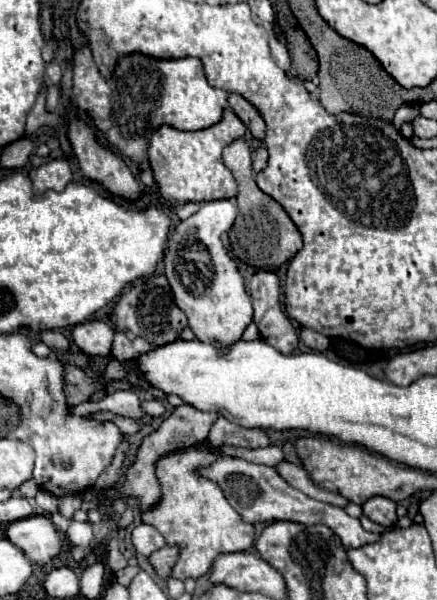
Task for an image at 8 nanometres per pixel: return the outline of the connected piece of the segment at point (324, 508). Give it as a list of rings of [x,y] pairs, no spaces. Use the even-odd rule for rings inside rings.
[[[219,456],[213,464],[195,470],[197,476],[205,476],[209,480],[213,480],[225,494],[227,502],[241,514],[241,518],[249,524],[261,524],[261,522],[277,522],[277,520],[291,520],[291,522],[299,522],[299,524],[325,524],[329,526],[343,542],[345,548],[355,548],[355,546],[365,546],[371,542],[377,542],[381,538],[381,534],[373,534],[363,530],[361,522],[357,518],[351,518],[345,514],[343,508],[325,504],[325,502],[317,502],[309,496],[305,496],[303,492],[299,492],[297,488],[289,486],[275,468],[271,466],[261,466],[261,464],[253,464],[247,460],[239,460],[239,458],[231,458],[231,456]]]

